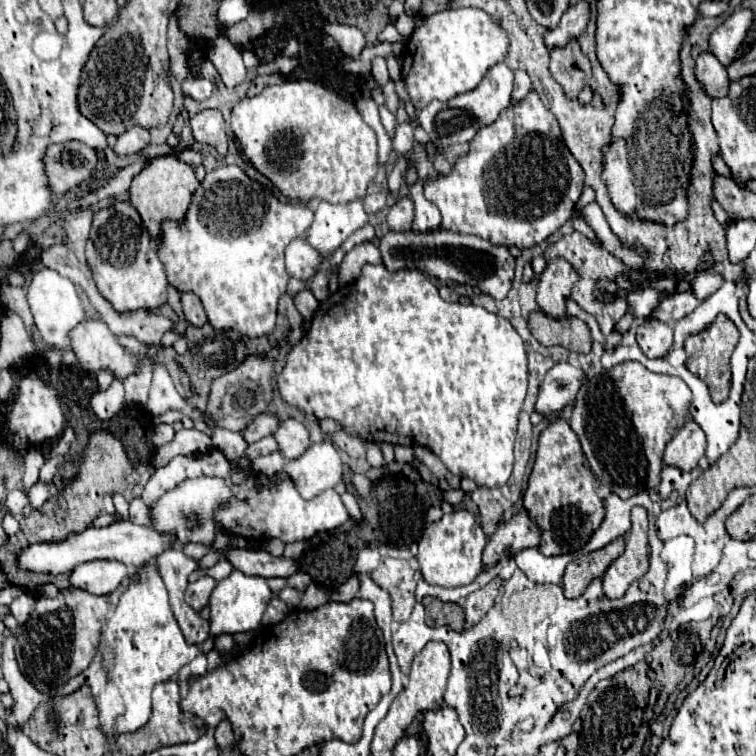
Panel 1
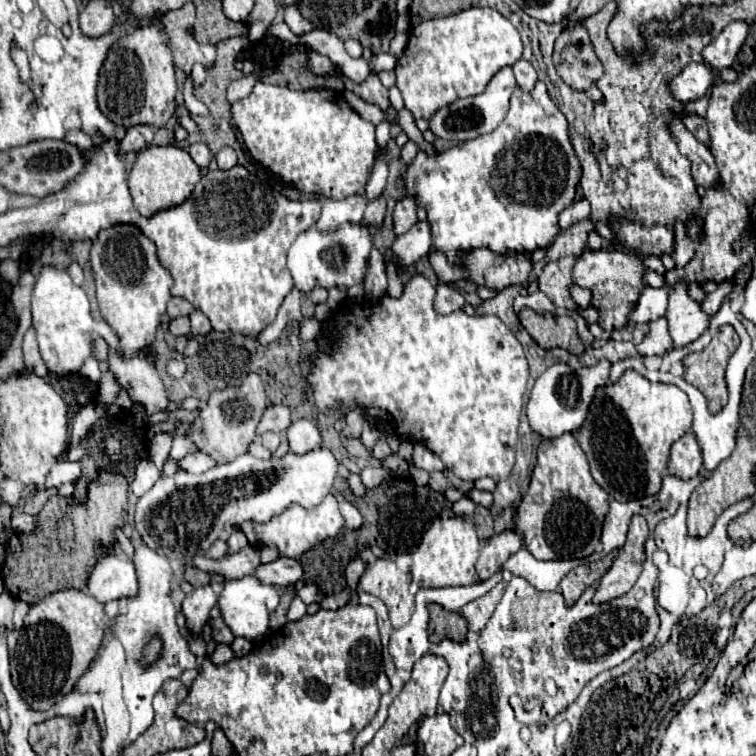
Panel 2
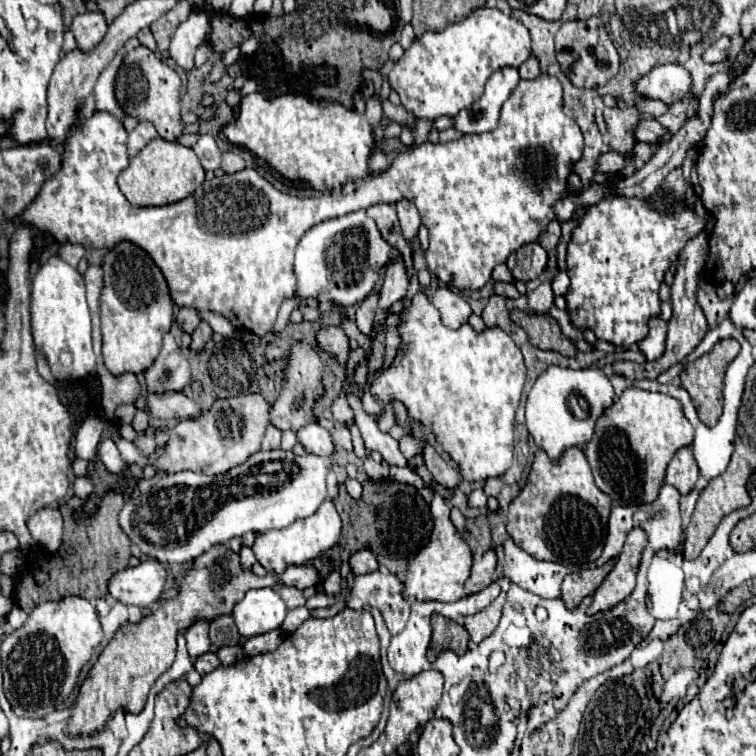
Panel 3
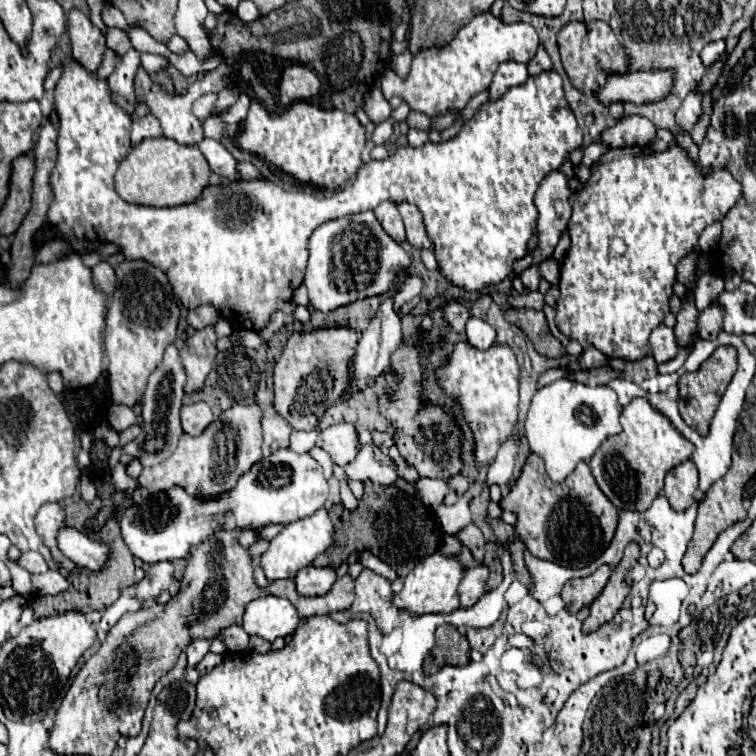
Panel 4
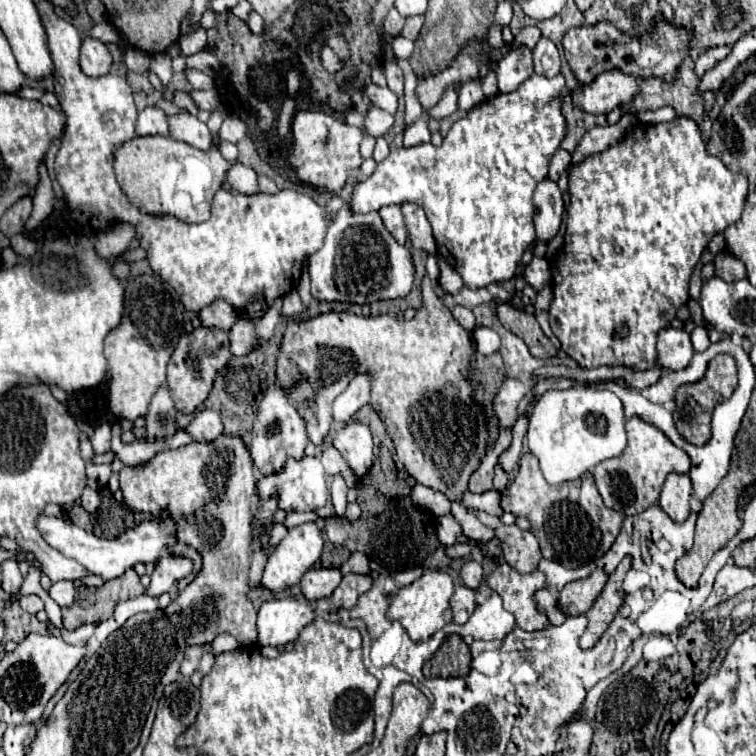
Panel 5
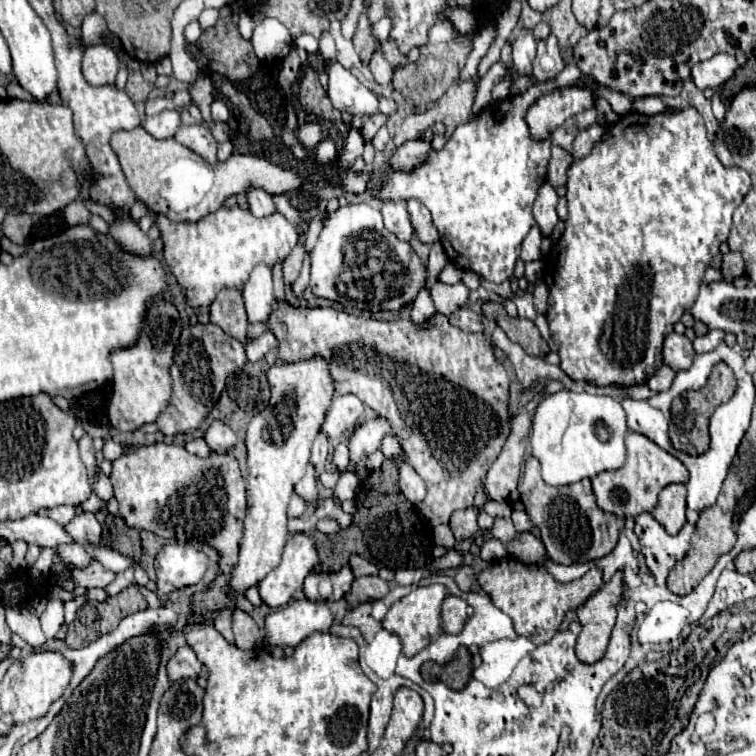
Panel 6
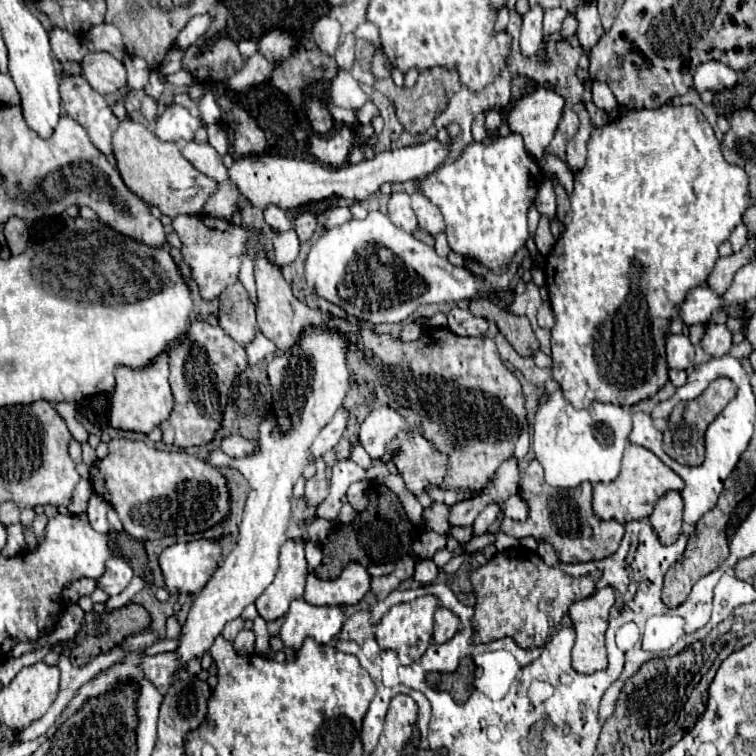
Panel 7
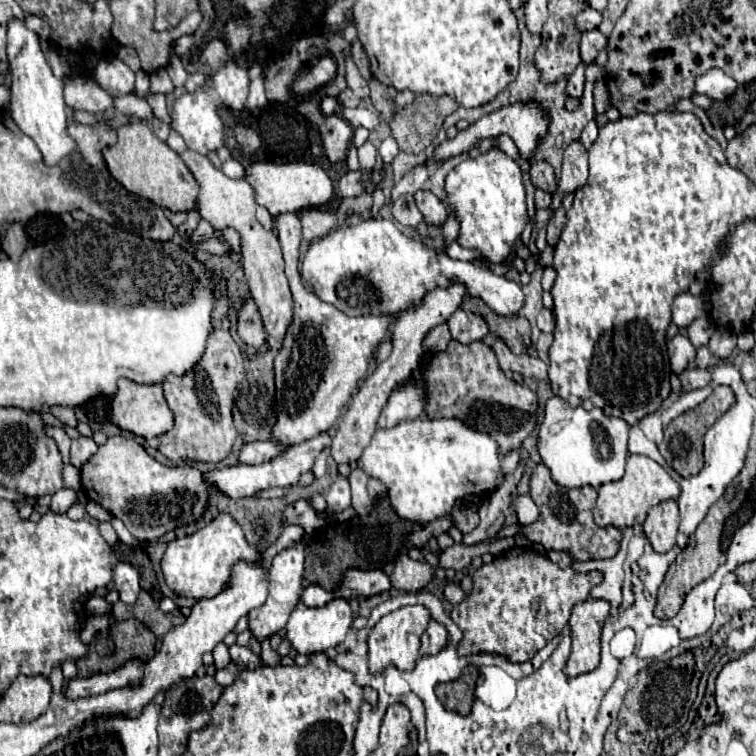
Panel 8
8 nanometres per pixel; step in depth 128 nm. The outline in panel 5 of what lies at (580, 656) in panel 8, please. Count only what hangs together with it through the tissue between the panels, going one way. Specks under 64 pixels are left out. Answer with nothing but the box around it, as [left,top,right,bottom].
[580,556,632,648]

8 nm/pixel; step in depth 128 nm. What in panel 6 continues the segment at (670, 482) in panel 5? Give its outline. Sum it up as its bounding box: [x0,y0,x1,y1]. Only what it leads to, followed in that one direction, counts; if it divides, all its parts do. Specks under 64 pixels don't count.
[652,484,686,534]

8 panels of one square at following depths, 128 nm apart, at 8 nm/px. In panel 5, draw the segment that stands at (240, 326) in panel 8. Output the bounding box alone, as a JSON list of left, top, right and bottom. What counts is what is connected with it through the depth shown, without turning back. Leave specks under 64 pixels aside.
[200,300,238,332]

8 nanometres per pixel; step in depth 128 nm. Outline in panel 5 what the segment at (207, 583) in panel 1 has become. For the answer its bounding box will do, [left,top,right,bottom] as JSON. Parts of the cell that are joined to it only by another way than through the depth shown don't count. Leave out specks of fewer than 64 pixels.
[180,646,206,676]

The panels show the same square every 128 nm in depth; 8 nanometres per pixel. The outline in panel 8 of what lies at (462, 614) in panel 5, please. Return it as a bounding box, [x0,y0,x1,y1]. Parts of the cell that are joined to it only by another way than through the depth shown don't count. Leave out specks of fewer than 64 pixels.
[420,618,448,654]

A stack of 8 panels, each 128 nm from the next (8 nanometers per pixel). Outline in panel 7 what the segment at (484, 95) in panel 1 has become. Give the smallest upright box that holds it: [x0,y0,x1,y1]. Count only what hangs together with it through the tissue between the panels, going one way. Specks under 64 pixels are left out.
[520,8,542,58]

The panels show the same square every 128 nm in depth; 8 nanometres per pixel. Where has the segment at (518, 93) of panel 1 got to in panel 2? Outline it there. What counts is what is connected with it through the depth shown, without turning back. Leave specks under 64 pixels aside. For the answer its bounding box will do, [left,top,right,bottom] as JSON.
[514,60,538,90]

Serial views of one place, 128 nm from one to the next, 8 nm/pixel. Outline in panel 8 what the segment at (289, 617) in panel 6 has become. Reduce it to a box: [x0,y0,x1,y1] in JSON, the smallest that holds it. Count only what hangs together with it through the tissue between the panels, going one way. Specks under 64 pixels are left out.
[286,600,354,654]

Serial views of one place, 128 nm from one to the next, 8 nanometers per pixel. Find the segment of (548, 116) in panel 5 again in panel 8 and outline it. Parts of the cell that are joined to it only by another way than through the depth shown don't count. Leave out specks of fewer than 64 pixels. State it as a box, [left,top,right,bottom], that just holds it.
[444,148,530,264]

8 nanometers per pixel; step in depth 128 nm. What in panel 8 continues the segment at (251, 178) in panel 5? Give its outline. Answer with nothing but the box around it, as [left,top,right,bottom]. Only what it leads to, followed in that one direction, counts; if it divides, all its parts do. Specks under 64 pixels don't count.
[272,214,392,448]

